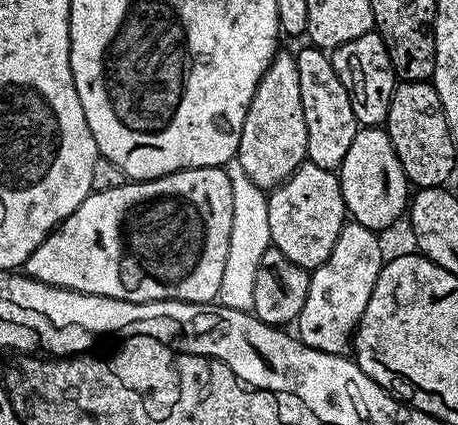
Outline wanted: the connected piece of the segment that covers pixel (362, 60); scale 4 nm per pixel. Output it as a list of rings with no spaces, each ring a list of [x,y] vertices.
[[[374,30],[359,38],[351,38],[351,42],[343,42],[343,46],[332,49],[331,59],[335,74],[339,74],[339,82],[343,82],[343,90],[347,90],[351,98],[351,110],[355,110],[358,125],[384,125],[399,81],[381,35]]]

